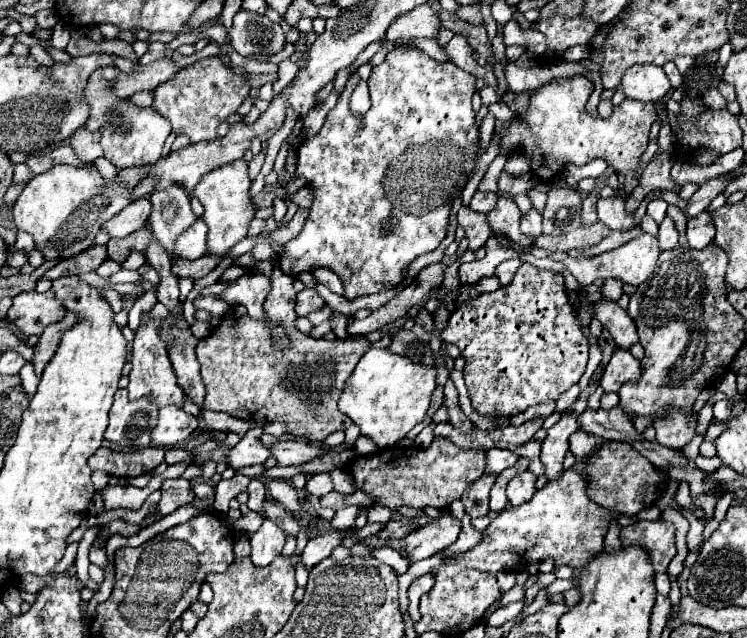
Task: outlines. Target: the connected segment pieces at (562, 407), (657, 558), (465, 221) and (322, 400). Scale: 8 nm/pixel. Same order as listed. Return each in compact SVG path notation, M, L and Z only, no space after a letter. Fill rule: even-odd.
M575 384L566 392L564 392L556 401L556 408L554 411L562 413L567 410L578 398L580 387Z
M634 521L620 531L622 547L642 547L650 555L656 573L666 573L670 559L676 553L676 527L670 521Z
M460 207L456 219L458 219L458 225L464 227L466 239L470 241L470 251L474 251L474 253L476 253L480 247L484 247L486 239L492 237L492 235L498 235L498 239L500 239L502 243L508 241L502 233L490 229L490 225L486 223L486 215L484 215L484 213L476 213L476 211L468 209L468 207Z
M274 267L272 289L264 301L268 321L284 319L286 333L292 339L290 349L276 349L270 343L268 325L252 319L244 305L230 305L228 313L220 319L220 325L212 333L198 341L196 357L202 367L202 381L206 387L204 409L224 411L246 421L282 421L288 423L288 433L294 437L306 437L322 443L326 435L344 431L352 423L338 409L340 393L358 359L368 351L370 341L362 335L350 337L350 343L340 341L326 343L320 339L306 337L296 329L296 291L292 287L294 277ZM300 431L300 433L296 433Z

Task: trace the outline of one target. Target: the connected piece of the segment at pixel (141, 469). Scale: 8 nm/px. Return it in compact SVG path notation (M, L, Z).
M100 447L90 459L88 465L92 471L102 469L112 477L138 477L150 473L164 459L164 449L142 447L138 451L116 451L110 447Z

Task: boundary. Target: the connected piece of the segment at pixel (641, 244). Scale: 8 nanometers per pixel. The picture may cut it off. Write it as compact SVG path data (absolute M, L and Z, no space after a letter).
M644 233L644 235L640 235L640 237L636 237L636 239L628 241L628 243L624 243L622 247L612 249L612 251L606 251L602 255L596 255L592 259L574 259L569 257L567 253L559 251L552 252L549 257L566 264L566 267L570 269L570 273L578 279L580 285L584 285L584 279L586 279L586 283L590 283L590 281L594 281L598 277L602 277L602 279L614 277L614 279L620 279L622 283L640 285L654 271L654 265L656 265L658 255L660 255L660 251L658 251L658 239L652 237L652 235L648 235L648 233Z

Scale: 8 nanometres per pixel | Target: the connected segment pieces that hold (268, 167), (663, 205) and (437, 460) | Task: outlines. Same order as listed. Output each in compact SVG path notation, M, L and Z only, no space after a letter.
M289 108L283 126L267 141L265 162L258 177L256 177L256 183L252 183L252 187L250 187L250 193L260 193L260 191L262 191L262 187L264 187L264 177L274 170L274 162L280 147L290 135L298 119L297 117L297 113L292 108Z
M656 199L650 201L647 205L646 214L651 216L654 221L660 225L661 222L658 222L658 218L662 219L667 214L668 203L663 199Z
M434 437L428 449L392 447L370 457L354 457L348 467L358 491L364 491L374 499L374 503L396 513L404 505L416 509L446 509L452 501L462 497L464 489L472 481L484 475L484 463L488 463L484 449L462 449L446 437Z

